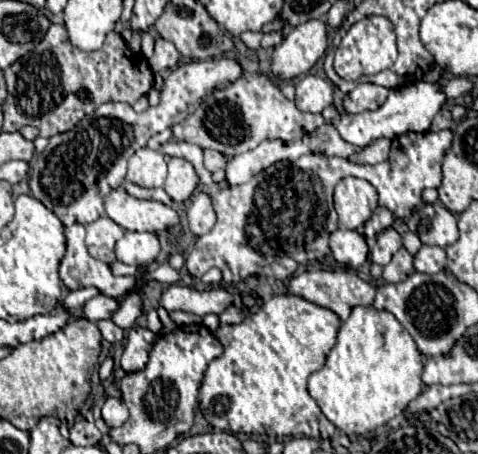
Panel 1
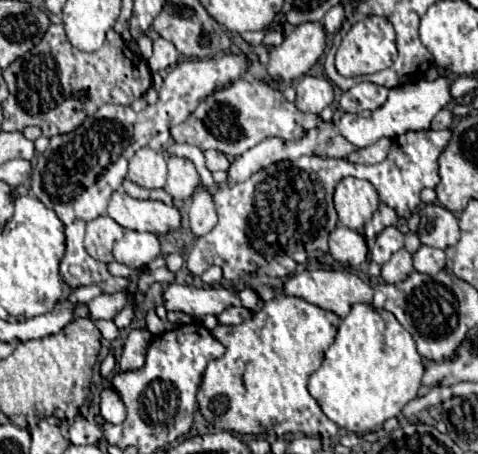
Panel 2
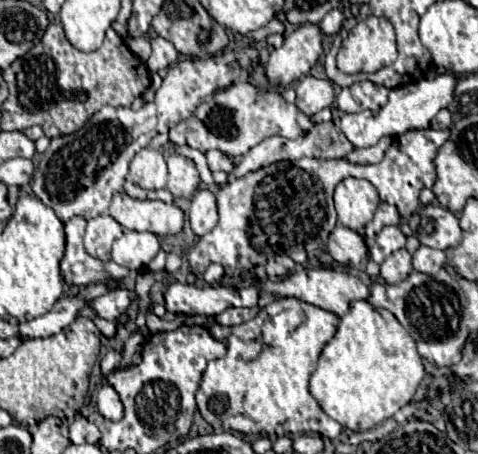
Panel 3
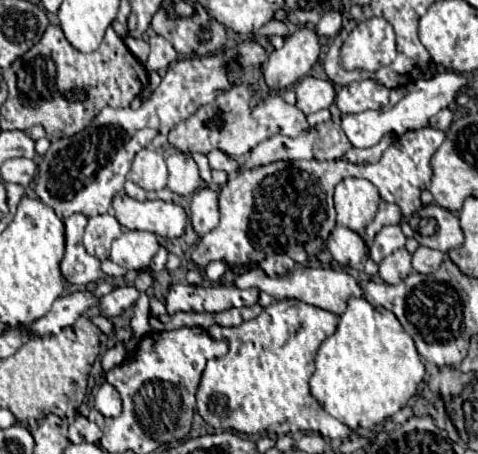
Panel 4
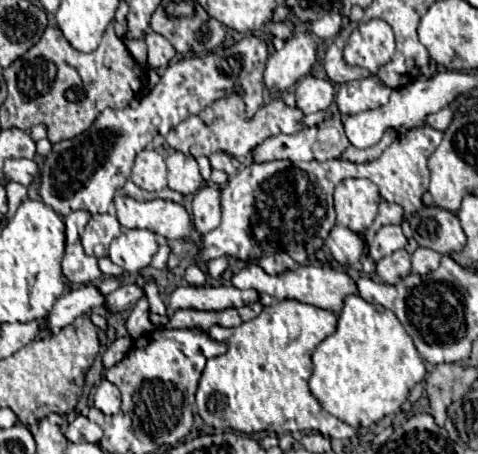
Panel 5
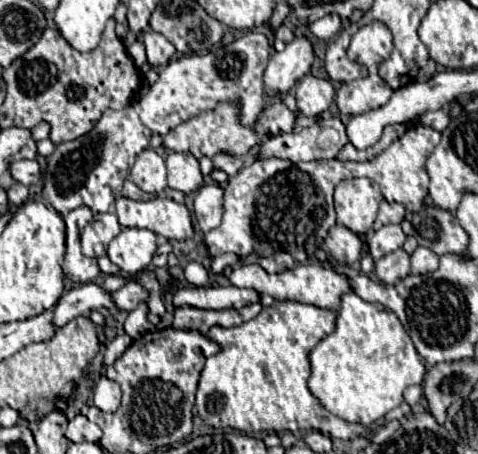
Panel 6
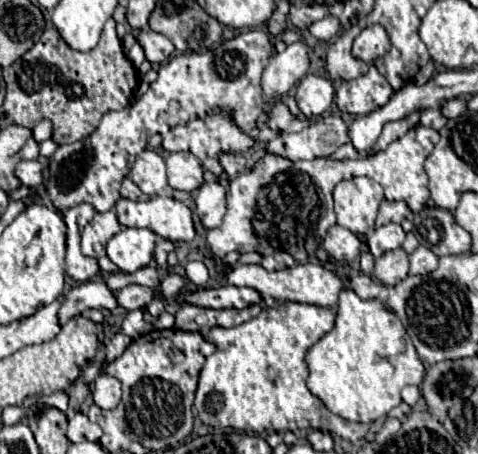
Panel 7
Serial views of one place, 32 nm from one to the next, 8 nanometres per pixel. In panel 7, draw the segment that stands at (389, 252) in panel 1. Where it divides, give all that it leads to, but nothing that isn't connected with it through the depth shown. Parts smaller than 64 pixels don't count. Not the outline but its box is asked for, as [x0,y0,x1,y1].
[368,224,406,258]

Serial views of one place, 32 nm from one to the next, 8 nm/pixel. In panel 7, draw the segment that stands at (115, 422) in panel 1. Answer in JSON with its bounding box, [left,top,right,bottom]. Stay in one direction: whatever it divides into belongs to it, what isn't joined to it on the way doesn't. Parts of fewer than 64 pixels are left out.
[92,372,122,410]

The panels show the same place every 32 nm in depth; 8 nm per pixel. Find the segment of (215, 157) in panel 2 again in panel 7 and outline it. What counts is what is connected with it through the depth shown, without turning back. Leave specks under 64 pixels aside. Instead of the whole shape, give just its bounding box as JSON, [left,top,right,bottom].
[218,154,248,178]

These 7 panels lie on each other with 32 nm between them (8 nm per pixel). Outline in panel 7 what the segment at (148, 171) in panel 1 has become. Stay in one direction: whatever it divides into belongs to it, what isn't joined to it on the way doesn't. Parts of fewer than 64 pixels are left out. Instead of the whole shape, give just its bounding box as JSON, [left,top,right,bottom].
[130,150,168,196]

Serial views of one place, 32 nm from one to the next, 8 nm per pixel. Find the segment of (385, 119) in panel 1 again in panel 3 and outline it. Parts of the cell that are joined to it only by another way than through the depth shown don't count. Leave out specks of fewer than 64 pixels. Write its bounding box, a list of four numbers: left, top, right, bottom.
[340,74,460,148]

